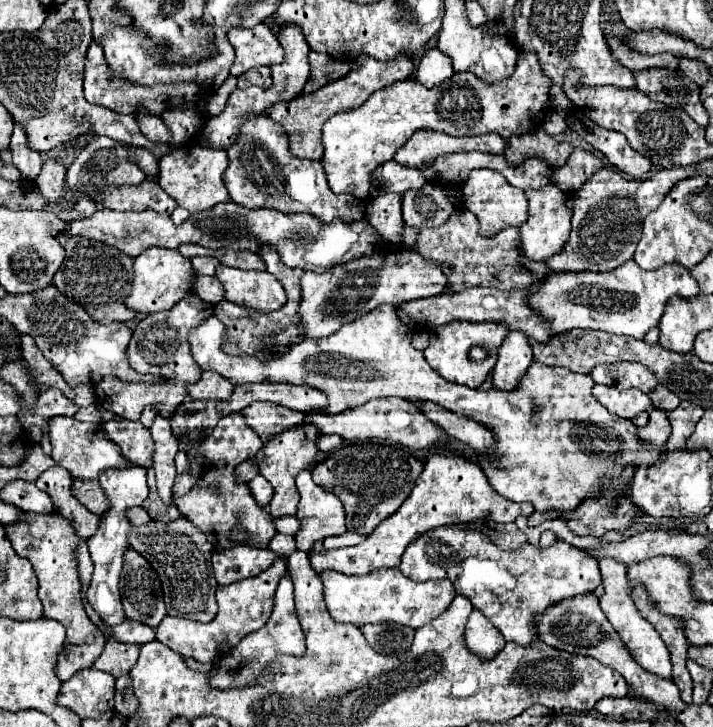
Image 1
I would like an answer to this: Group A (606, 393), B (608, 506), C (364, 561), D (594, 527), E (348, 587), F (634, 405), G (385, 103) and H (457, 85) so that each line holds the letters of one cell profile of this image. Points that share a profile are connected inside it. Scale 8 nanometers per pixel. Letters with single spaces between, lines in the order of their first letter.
A F
B D
C
E
G H

